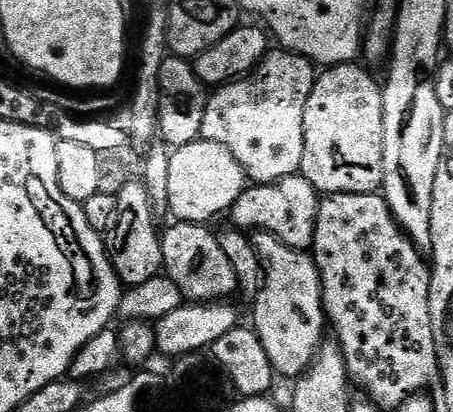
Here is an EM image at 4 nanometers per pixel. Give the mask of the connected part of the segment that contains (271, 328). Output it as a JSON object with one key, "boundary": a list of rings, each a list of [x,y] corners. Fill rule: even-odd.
{"boundary":[[[260,232],[251,241],[265,270],[264,287],[254,299],[256,307],[252,310],[253,323],[251,322],[251,325],[254,327],[256,335],[262,340],[262,348],[266,348],[266,356],[270,356],[270,364],[276,369],[277,375],[284,377],[285,374],[291,380],[296,380],[312,365],[326,334],[320,273],[311,253],[290,248],[286,244],[282,244],[282,240],[278,240],[272,234]]]}

